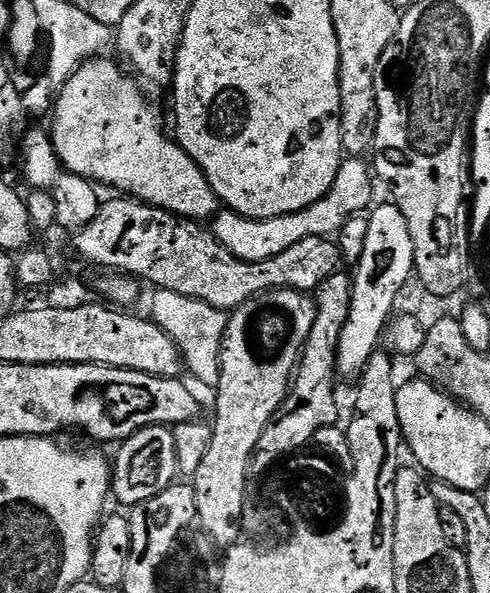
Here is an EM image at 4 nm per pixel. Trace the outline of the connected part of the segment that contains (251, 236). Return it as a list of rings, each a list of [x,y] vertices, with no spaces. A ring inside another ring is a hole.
[[[360,158],[345,159],[338,170],[334,186],[321,200],[302,209],[301,212],[286,214],[278,218],[255,220],[246,218],[229,208],[221,207],[216,215],[211,217],[210,230],[216,235],[218,242],[226,246],[226,250],[230,250],[238,259],[246,262],[262,262],[274,258],[282,254],[282,250],[288,250],[290,246],[294,246],[294,242],[300,242],[302,238],[335,237],[348,219],[363,213],[373,203],[372,180],[374,181],[374,176],[369,165],[367,168],[364,162]]]

